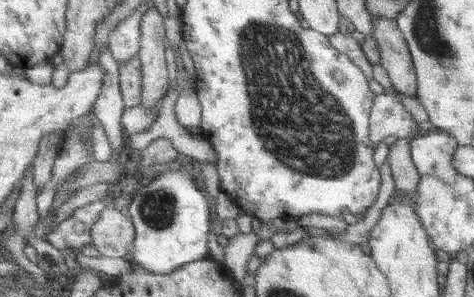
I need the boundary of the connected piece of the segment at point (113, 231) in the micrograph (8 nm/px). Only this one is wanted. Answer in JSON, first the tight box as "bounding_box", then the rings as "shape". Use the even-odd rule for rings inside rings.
{"bounding_box":[92,209,136,258],"shape":[[[105,209],[92,231],[93,245],[105,256],[126,258],[136,247],[135,221],[119,209]]]}

